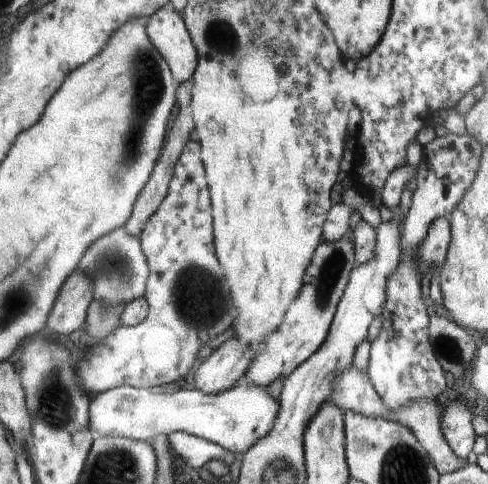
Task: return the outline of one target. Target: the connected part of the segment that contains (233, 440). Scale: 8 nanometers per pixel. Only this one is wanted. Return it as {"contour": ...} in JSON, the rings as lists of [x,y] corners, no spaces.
{"contour":[[[247,377],[231,389],[211,395],[198,389],[173,389],[168,394],[124,385],[101,392],[92,400],[91,430],[97,430],[100,435],[147,442],[180,431],[217,444],[233,454],[245,453],[271,432],[280,412],[278,400],[270,395],[267,387],[255,385]]]}

